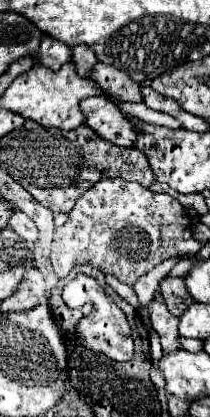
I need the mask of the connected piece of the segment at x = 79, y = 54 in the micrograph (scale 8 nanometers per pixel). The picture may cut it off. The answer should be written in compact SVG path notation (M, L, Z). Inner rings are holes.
M80 44L80 46L74 48L72 62L76 64L76 70L78 70L80 76L88 76L90 70L92 70L92 66L98 62L98 58L96 58L96 54L94 54L94 50L90 46Z

